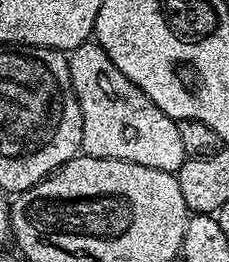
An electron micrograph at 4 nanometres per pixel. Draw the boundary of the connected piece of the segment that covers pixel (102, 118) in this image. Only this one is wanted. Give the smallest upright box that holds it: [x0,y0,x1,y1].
[68,39,186,173]

